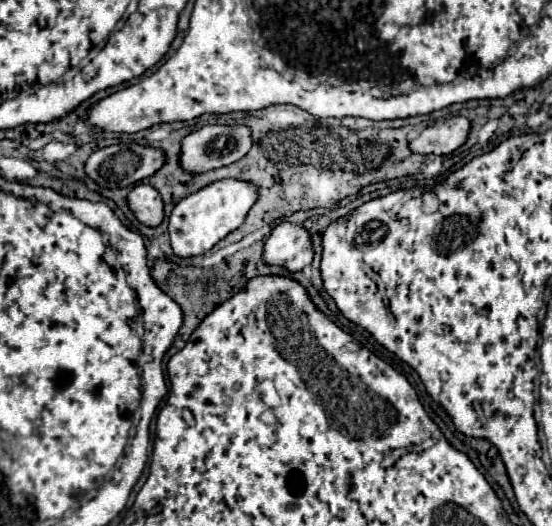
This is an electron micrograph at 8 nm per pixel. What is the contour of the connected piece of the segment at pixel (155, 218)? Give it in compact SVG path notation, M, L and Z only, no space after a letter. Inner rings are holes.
M139 183L133 187L129 193L129 207L135 211L137 219L149 227L157 227L165 217L161 193L149 183Z

